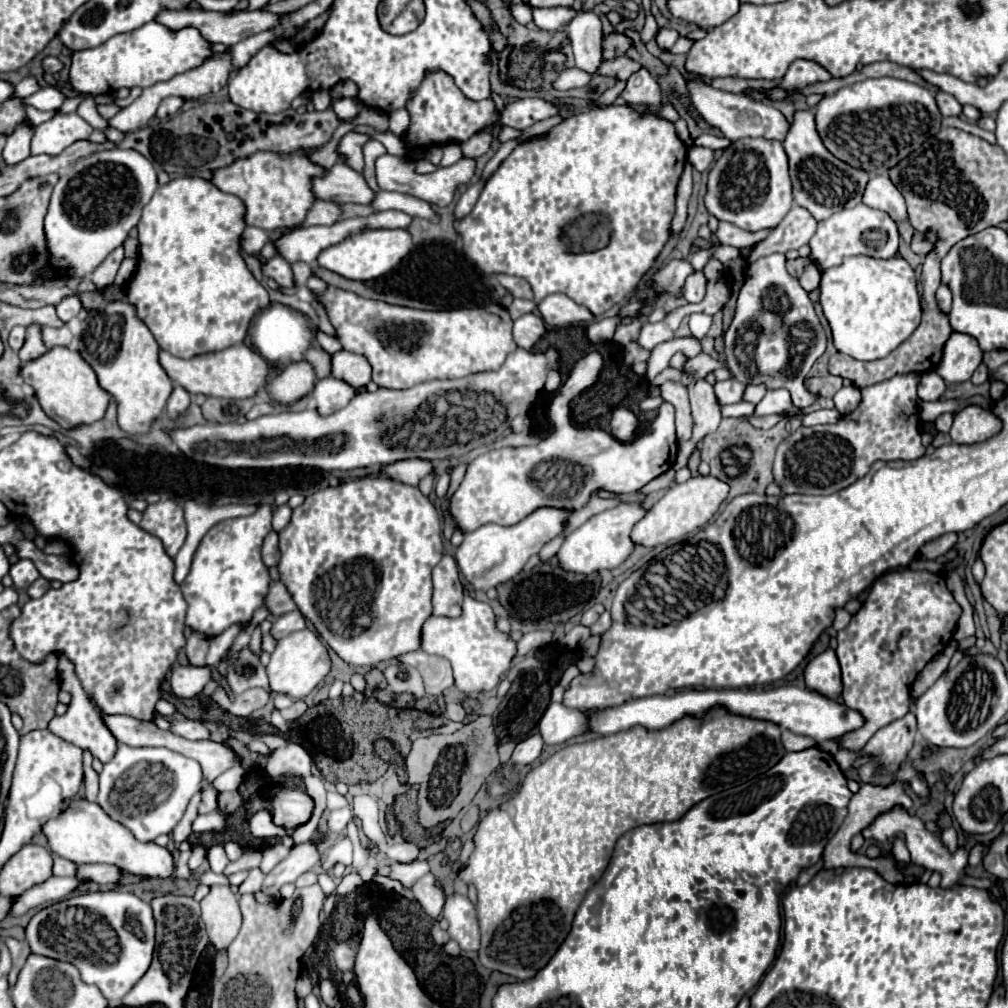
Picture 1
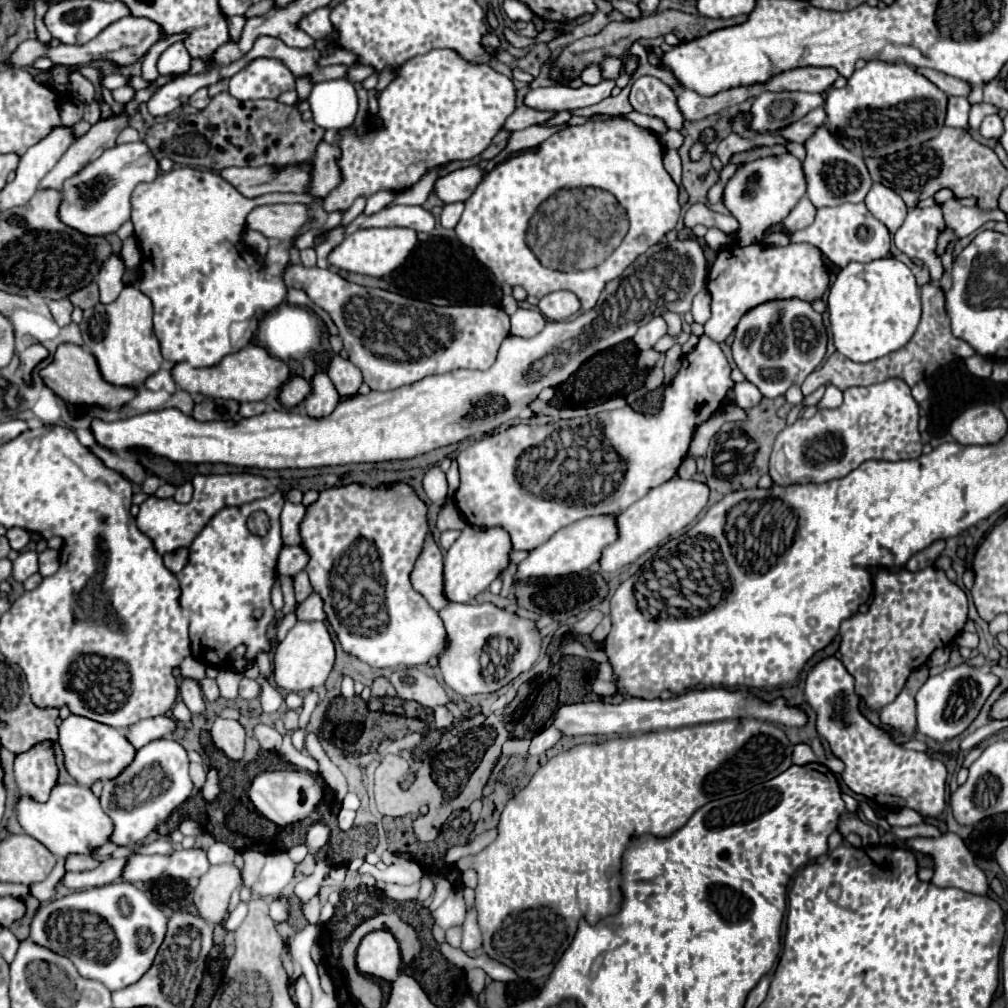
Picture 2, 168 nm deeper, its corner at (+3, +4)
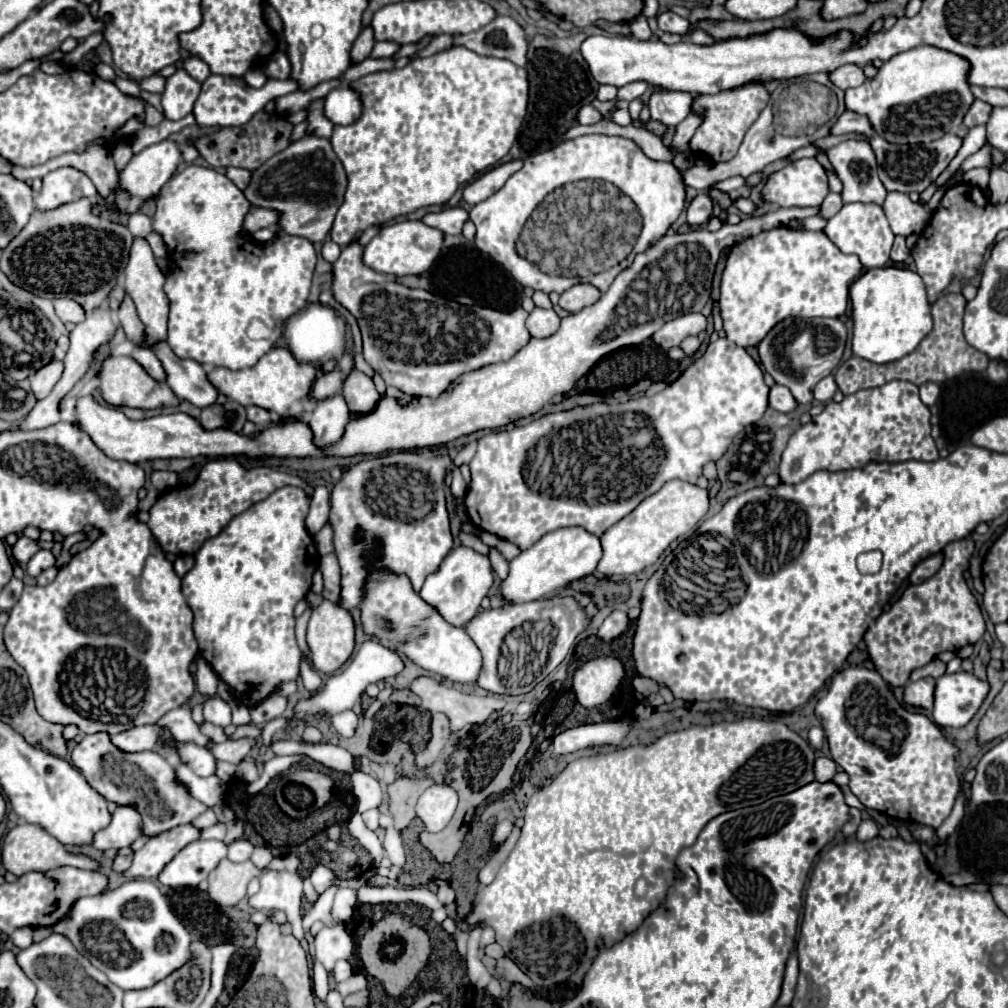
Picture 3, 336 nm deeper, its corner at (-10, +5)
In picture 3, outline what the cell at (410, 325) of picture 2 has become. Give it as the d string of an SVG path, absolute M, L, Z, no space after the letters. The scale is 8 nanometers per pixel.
M354 238L342 248L340 258L332 264L332 294L358 322L362 332L362 354L366 362L384 378L386 386L394 386L410 396L438 398L450 382L454 382L464 372L510 360L528 340L530 334L524 326L528 312L516 308L512 312L500 312L484 306L462 306L446 298L436 298L426 290L406 288L392 282L392 276L378 274L362 264L362 246Z

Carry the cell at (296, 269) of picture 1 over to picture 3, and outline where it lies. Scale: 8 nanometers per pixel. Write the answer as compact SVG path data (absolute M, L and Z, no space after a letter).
M326 240L324 246L322 246L322 258L326 262L336 262L336 258L340 256L340 246L334 244L332 240Z

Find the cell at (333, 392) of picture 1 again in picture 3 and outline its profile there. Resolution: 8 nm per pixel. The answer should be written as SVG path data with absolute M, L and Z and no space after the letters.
M332 396L326 400L320 400L316 410L312 412L312 418L308 420L312 432L314 432L314 442L318 446L328 446L332 442L338 442L344 426L352 418L344 396Z

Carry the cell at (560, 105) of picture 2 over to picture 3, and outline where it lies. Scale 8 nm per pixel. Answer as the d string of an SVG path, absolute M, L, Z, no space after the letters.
M630 82L628 86L622 86L618 88L618 94L616 94L616 100L636 100L638 96L642 96L644 92L648 90L648 84L646 82Z

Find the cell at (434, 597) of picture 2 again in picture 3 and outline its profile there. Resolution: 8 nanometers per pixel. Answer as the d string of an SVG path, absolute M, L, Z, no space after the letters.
M392 452L392 456L376 456L370 460L362 460L356 466L350 466L344 472L342 480L336 482L330 494L330 522L334 526L334 554L338 556L342 568L338 606L344 606L344 610L352 610L360 604L362 586L368 576L366 562L368 554L376 550L376 540L380 540L382 552L382 558L380 562L376 562L376 566L384 566L392 572L406 574L412 580L414 590L420 590L424 578L428 578L428 574L434 574L440 568L440 562L452 550L452 532L448 522L444 490L444 478L450 464L452 460L448 458L448 454L422 456L414 452Z

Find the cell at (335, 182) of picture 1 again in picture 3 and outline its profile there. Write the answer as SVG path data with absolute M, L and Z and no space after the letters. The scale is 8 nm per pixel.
M230 168L230 170L226 172L226 176L228 176L240 190L244 190L244 186L248 186L248 182L250 182L252 172L250 172L250 170L240 170L240 168Z

